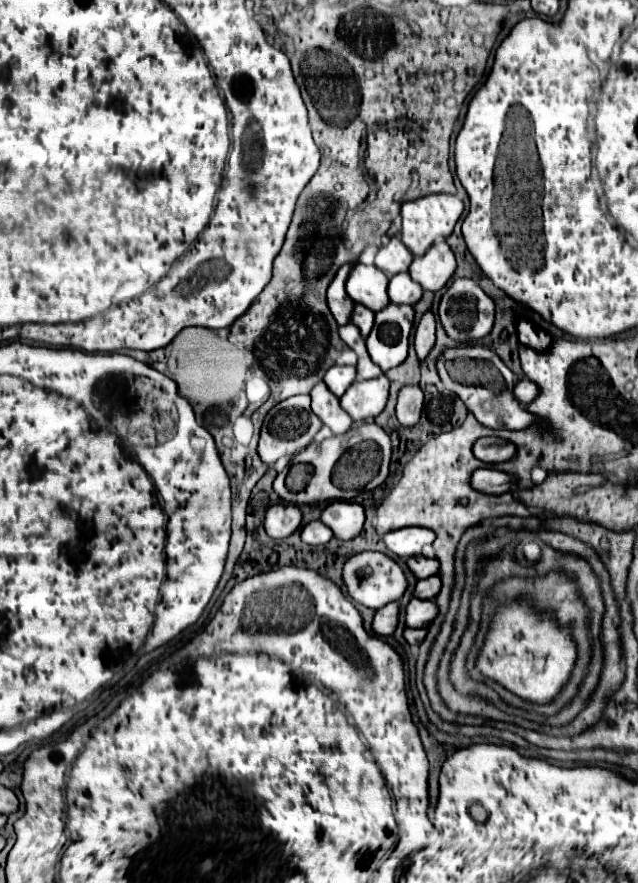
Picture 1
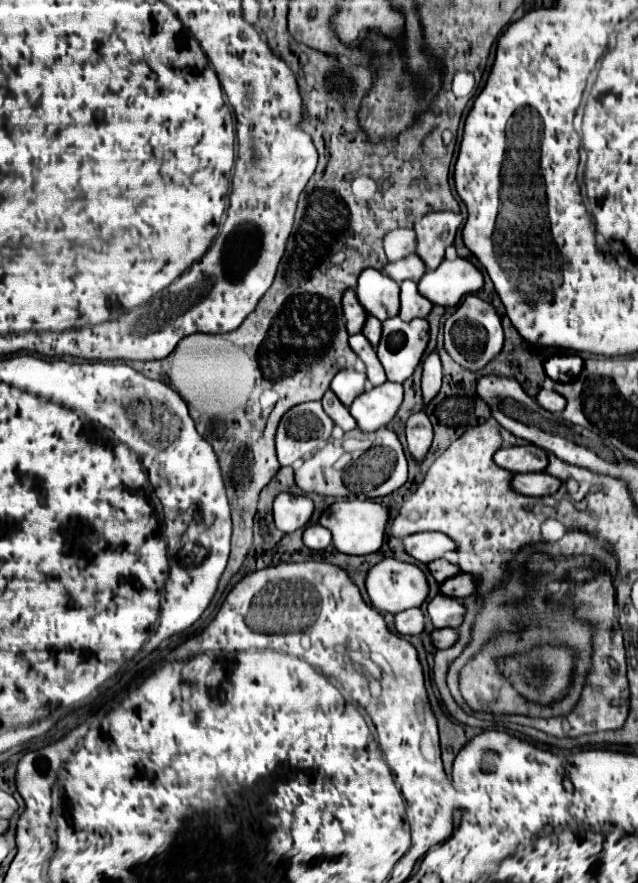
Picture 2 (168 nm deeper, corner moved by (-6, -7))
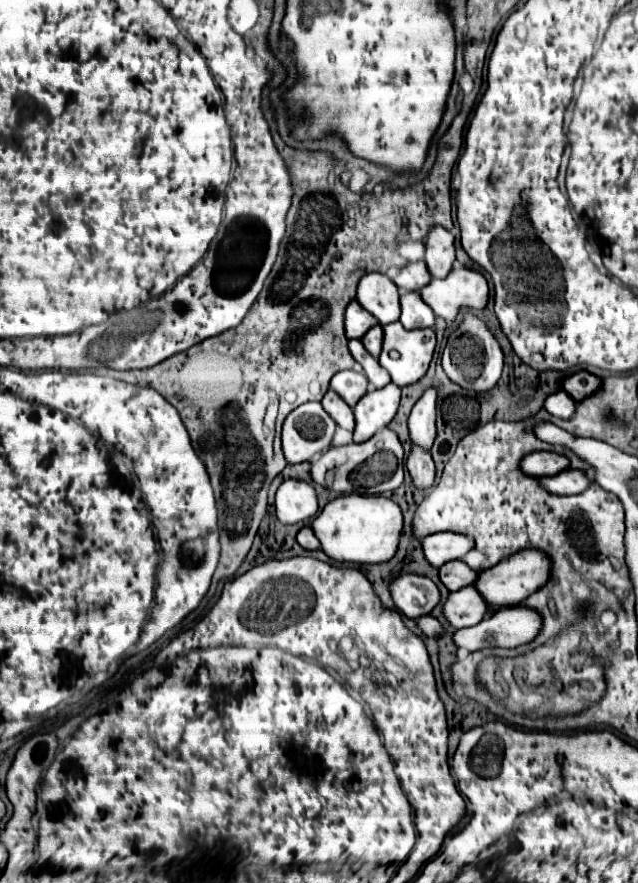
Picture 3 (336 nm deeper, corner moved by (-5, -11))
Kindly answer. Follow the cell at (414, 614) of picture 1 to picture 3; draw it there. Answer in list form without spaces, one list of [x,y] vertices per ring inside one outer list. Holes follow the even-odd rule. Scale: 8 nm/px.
[[[475,586],[451,592],[443,604],[443,616],[455,630],[479,624],[485,618],[485,614],[487,602],[481,598]]]

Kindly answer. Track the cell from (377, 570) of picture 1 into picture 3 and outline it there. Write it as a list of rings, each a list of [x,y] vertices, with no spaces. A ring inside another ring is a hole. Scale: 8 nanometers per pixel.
[[[401,574],[393,578],[389,592],[395,608],[407,618],[425,616],[439,602],[437,586],[427,576],[419,574]]]

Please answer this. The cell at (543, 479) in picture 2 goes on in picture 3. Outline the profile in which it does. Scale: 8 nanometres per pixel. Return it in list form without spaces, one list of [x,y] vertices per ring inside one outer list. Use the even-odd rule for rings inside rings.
[[[563,470],[563,472],[555,474],[555,476],[539,478],[539,486],[543,490],[547,490],[549,494],[567,496],[567,494],[583,492],[589,486],[589,478],[581,470]]]

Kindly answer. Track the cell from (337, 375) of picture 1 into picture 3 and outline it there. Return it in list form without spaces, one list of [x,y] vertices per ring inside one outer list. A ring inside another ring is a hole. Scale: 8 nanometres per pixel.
[[[353,370],[337,372],[331,378],[331,390],[335,390],[347,402],[347,406],[353,408],[367,392],[367,378],[365,374],[359,374]]]

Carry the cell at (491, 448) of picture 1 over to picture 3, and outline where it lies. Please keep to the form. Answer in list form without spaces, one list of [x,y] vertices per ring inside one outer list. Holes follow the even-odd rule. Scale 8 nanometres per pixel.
[[[531,452],[531,454],[523,456],[523,460],[521,460],[521,470],[533,478],[559,474],[567,466],[569,466],[569,460],[555,452]]]

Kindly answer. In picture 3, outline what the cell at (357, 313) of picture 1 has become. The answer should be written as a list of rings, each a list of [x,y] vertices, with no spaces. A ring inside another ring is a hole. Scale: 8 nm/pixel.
[[[379,324],[373,326],[373,328],[361,338],[361,342],[365,344],[367,352],[377,358],[379,352],[381,352],[381,344],[383,344],[383,330],[381,330],[381,326],[379,326]]]

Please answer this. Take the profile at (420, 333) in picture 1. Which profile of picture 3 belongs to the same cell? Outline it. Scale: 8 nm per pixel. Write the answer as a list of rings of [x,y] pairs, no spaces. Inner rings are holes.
[[[429,386],[409,416],[409,434],[411,442],[423,448],[431,448],[435,440],[435,406],[437,406],[437,390]]]

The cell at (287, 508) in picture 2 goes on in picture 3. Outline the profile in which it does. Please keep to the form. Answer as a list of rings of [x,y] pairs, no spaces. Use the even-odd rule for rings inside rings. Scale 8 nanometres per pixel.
[[[285,480],[275,494],[275,514],[281,524],[299,524],[317,512],[317,496],[311,484],[301,480]]]

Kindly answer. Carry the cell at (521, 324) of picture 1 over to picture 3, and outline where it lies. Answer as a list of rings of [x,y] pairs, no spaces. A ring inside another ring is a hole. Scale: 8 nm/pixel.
[[[579,370],[579,372],[563,378],[561,386],[563,386],[563,390],[565,390],[575,402],[581,402],[583,398],[587,398],[589,394],[593,394],[595,390],[599,390],[601,380],[599,380],[597,376],[593,376],[593,374],[589,374],[589,372],[585,372],[585,370]]]

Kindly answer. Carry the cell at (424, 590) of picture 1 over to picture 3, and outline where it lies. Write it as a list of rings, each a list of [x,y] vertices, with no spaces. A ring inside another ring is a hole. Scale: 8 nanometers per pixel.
[[[523,550],[519,554],[513,554],[505,562],[499,562],[493,568],[481,570],[473,586],[489,606],[511,606],[525,600],[547,580],[549,580],[549,560],[545,558],[545,554],[539,550]]]

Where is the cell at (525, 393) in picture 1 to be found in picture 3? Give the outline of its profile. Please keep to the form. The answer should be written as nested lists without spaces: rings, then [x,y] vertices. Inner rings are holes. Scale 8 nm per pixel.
[[[559,390],[559,392],[551,394],[551,396],[545,400],[543,408],[545,408],[551,416],[557,416],[557,418],[571,418],[573,412],[575,412],[575,400],[573,400],[567,392]]]

